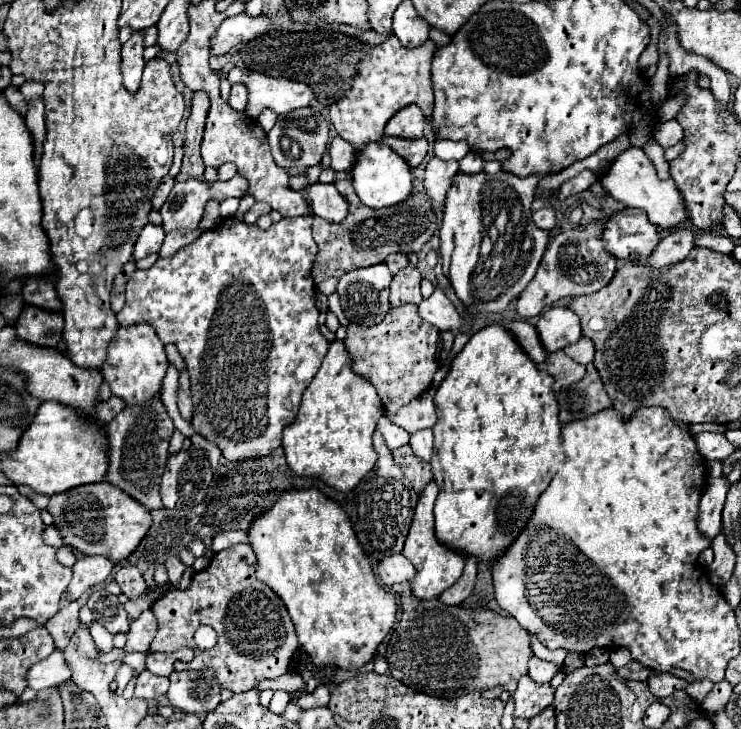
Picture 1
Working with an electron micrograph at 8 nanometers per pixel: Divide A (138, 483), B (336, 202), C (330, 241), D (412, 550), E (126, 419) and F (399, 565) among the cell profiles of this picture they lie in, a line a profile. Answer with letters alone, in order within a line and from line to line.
A E
B
C
D
F

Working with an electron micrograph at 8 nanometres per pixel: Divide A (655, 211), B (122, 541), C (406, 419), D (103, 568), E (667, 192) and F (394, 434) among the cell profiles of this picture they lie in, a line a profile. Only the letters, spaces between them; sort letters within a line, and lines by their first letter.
A E
B
C
D
F

